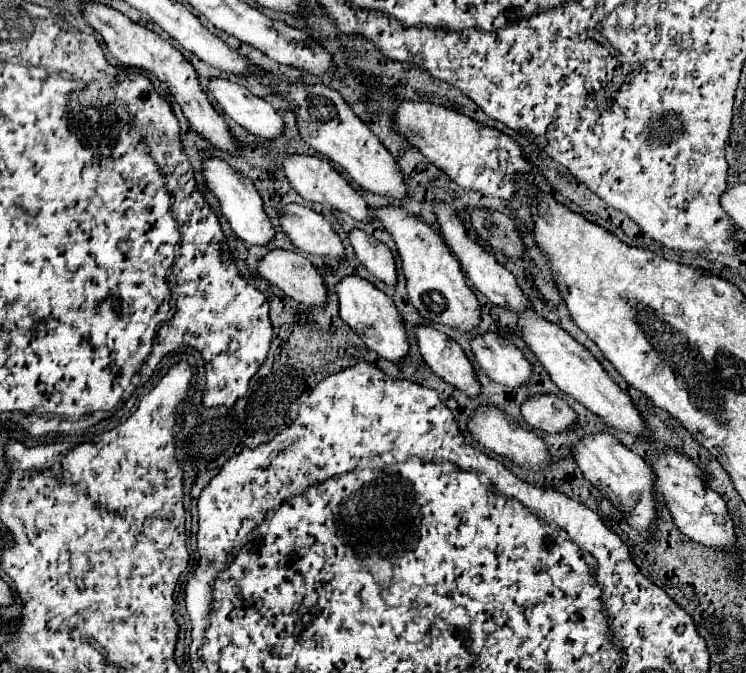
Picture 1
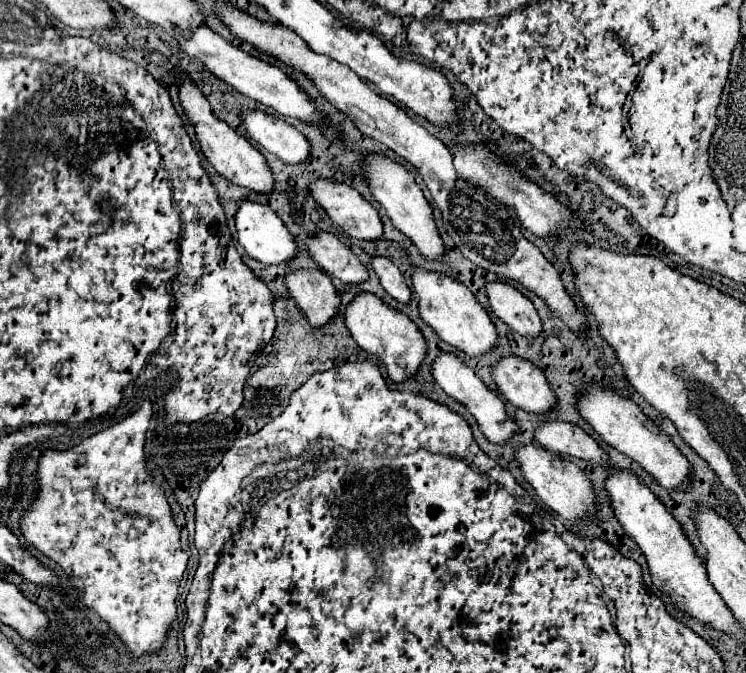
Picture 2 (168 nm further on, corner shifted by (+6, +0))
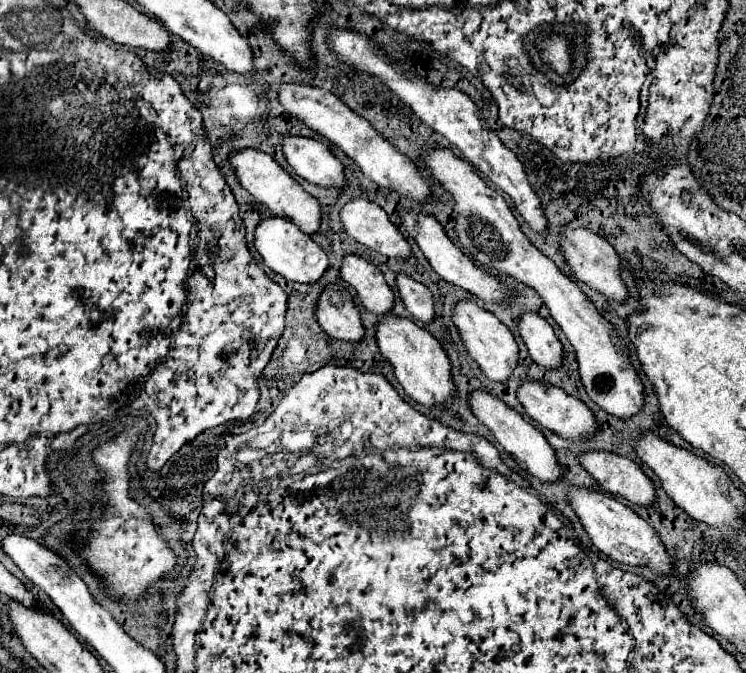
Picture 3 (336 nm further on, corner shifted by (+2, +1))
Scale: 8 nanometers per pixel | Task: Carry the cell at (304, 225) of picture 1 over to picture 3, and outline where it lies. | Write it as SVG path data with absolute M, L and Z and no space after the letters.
M343 255L341 263L341 277L347 281L355 291L359 301L373 311L375 315L385 315L393 307L393 291L383 279L383 273L373 263L365 261L359 255Z

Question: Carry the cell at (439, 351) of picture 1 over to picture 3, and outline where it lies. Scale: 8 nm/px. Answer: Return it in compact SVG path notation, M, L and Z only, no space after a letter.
M475 389L469 393L467 397L469 405L471 405L471 411L473 415L487 425L487 429L493 433L493 437L497 439L497 443L513 457L513 461L529 471L531 475L539 477L541 481L557 481L561 477L561 467L557 465L557 459L555 459L555 451L549 447L549 443L545 441L543 433L533 427L531 423L527 423L523 419L521 413L517 413L513 407L509 407L507 403L503 403L501 399L493 397L489 391L483 391L483 389Z

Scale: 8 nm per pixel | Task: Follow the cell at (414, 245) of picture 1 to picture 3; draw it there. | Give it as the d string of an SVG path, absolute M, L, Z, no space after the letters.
M461 299L461 301L455 303L451 321L453 321L453 325L459 331L461 343L465 345L467 353L479 363L481 371L489 379L505 383L509 379L511 371L515 369L517 359L519 359L519 349L517 349L517 343L515 343L511 331L493 313L477 307L475 301L471 301L471 299Z

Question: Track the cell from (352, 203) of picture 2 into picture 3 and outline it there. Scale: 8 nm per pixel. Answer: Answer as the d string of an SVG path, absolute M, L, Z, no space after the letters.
M355 197L343 205L339 213L345 233L365 247L387 257L409 257L411 247L399 229L389 221L387 213L373 201Z

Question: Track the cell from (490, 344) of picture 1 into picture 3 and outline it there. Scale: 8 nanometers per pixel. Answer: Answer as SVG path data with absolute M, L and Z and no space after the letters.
M535 379L521 381L521 385L517 389L517 399L523 405L525 413L533 421L537 421L543 429L555 431L561 437L581 439L585 435L591 435L597 429L597 421L595 421L593 413L589 411L589 407L585 403L581 403L577 397L571 397L563 389L559 389L555 385L549 385L545 381L535 381Z

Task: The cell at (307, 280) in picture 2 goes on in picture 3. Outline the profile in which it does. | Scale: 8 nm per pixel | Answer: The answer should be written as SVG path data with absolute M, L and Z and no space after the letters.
M329 283L323 287L315 305L315 315L321 329L333 339L359 341L365 333L355 301L343 285Z

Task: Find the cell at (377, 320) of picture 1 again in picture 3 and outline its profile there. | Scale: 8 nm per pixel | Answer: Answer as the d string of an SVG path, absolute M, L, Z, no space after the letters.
M389 313L383 315L377 323L375 339L379 345L379 353L393 365L397 381L411 399L433 409L453 395L455 387L451 381L451 363L439 341L427 329L421 329L411 319Z

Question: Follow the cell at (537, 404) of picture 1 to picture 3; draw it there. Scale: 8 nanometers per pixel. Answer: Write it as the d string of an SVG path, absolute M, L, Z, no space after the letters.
M585 451L579 455L579 463L605 493L621 495L639 505L655 501L653 483L635 461L609 451Z

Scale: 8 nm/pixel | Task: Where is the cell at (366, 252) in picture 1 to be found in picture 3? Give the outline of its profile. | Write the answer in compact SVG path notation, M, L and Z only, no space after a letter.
M397 273L395 285L399 289L401 301L405 303L407 311L415 319L419 319L423 323L429 323L433 319L433 315L435 315L435 311L433 311L433 297L431 297L429 289L423 283L411 279L405 273Z

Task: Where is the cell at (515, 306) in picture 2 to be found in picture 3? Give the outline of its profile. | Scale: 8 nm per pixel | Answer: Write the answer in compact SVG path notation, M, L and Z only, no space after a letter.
M523 313L515 319L519 335L523 343L529 349L531 359L537 365L543 365L547 369L559 367L563 359L563 349L559 339L553 333L553 327L537 313Z

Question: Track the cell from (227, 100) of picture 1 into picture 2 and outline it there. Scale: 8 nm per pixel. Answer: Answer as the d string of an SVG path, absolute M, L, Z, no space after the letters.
M261 110L243 114L247 134L267 152L275 154L285 164L301 164L311 158L309 140L285 120Z

